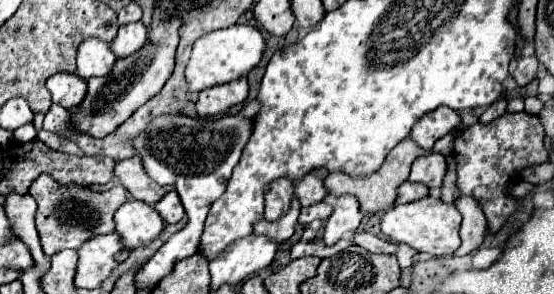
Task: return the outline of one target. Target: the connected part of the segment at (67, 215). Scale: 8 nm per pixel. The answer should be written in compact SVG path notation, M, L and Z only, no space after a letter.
M39 175L29 187L29 195L37 201L35 221L43 251L45 255L53 255L63 249L79 249L85 241L89 241L95 235L113 233L113 215L119 209L119 205L127 201L129 193L121 185L115 185L113 189L103 193L95 193L89 187L57 185L49 175Z

